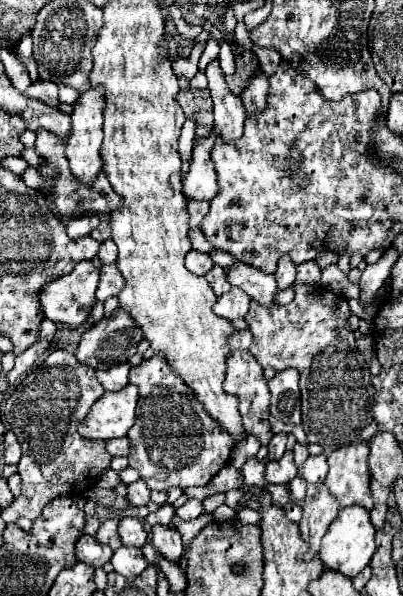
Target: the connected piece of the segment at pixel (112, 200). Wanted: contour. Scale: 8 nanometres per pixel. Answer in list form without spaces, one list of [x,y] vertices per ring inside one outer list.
[[[40,131],[36,135],[36,147],[34,149],[46,159],[46,165],[40,167],[38,171],[50,183],[50,195],[54,195],[56,209],[62,215],[66,215],[66,217],[80,217],[80,215],[88,215],[90,211],[92,213],[110,213],[110,211],[114,211],[114,209],[120,207],[122,199],[114,193],[114,189],[108,183],[104,171],[100,171],[98,179],[92,185],[84,185],[82,181],[74,179],[74,175],[70,173],[70,167],[68,167],[68,159],[64,157],[62,139],[58,139],[56,135],[50,135],[48,131]]]

